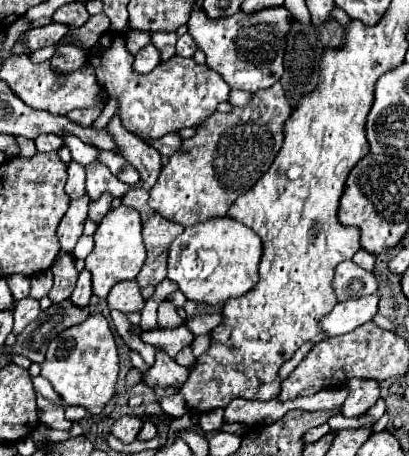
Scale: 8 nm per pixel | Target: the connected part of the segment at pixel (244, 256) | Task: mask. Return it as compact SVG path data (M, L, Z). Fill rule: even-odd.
M224 216L186 228L168 250L168 280L192 302L222 304L252 290L258 282L262 240L250 228Z

